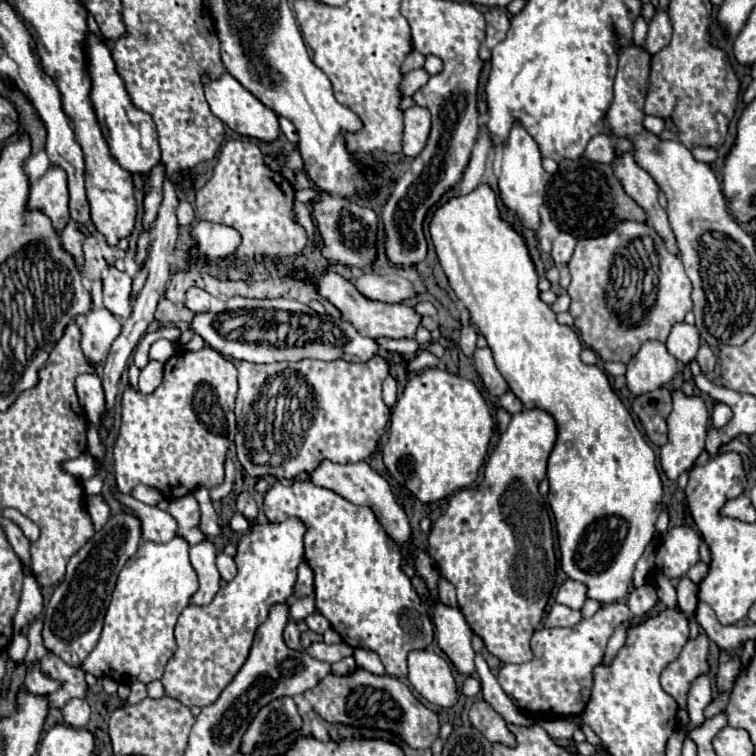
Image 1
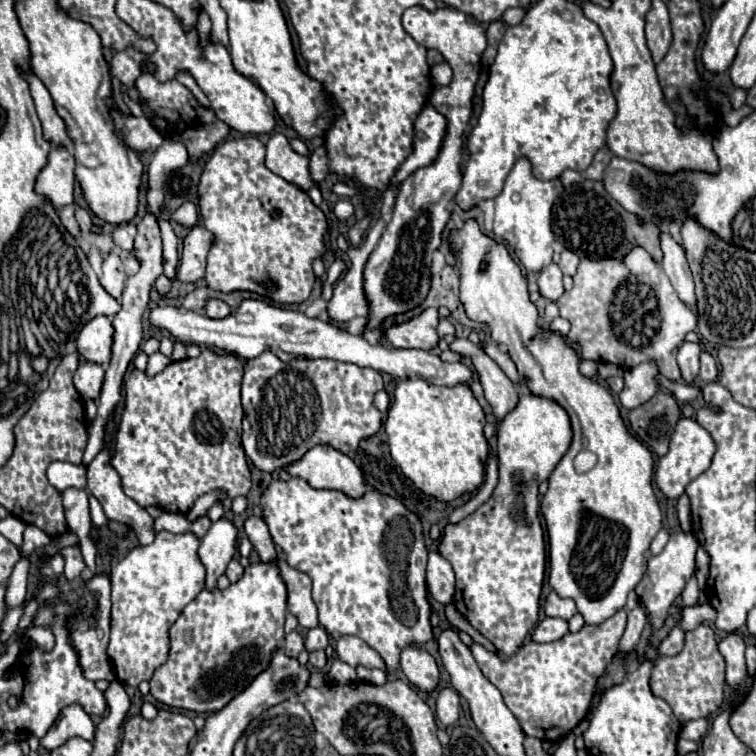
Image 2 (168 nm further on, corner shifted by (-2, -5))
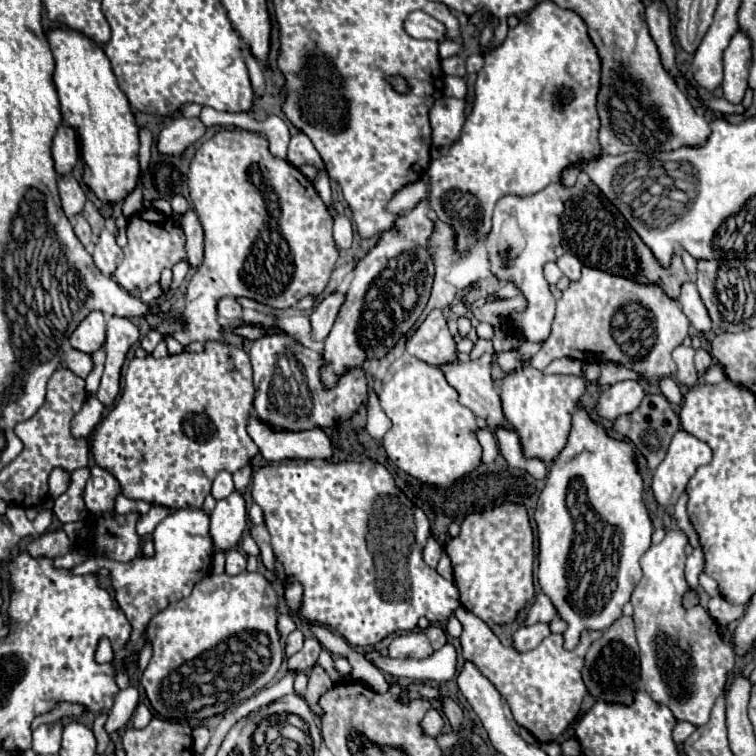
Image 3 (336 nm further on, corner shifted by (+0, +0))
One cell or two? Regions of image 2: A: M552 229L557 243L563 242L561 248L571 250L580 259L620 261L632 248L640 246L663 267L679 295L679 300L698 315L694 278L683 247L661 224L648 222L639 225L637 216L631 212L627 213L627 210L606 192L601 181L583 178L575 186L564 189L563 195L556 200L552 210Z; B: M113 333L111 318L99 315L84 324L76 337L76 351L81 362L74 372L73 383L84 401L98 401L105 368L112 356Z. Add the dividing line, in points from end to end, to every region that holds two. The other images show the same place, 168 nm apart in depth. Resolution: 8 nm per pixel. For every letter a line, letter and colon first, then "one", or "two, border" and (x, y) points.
A: two, border (664, 229), (659, 234), (659, 246), (663, 254), (660, 265)
B: two, border (81, 360), (99, 363), (104, 368)

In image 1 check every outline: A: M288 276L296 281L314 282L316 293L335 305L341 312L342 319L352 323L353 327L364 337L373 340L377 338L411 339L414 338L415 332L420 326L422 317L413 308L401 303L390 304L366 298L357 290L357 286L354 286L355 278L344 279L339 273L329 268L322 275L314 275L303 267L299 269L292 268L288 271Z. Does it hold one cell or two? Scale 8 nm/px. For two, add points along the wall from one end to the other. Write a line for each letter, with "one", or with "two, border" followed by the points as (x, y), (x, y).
A: one

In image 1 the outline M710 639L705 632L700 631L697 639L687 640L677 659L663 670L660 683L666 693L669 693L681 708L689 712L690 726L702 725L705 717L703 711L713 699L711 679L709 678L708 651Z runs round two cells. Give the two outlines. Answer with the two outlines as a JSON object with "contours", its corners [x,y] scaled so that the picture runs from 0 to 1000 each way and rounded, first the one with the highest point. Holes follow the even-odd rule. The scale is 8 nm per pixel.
{"contours":[[[[926,835],[922,845],[909,847],[896,872],[877,886],[873,903],[901,937],[907,937],[910,913],[925,892],[937,892],[939,845]]],[[[925,892],[910,913],[907,938],[911,942],[913,960],[929,959],[930,940],[943,925],[940,898],[937,892]]]]}

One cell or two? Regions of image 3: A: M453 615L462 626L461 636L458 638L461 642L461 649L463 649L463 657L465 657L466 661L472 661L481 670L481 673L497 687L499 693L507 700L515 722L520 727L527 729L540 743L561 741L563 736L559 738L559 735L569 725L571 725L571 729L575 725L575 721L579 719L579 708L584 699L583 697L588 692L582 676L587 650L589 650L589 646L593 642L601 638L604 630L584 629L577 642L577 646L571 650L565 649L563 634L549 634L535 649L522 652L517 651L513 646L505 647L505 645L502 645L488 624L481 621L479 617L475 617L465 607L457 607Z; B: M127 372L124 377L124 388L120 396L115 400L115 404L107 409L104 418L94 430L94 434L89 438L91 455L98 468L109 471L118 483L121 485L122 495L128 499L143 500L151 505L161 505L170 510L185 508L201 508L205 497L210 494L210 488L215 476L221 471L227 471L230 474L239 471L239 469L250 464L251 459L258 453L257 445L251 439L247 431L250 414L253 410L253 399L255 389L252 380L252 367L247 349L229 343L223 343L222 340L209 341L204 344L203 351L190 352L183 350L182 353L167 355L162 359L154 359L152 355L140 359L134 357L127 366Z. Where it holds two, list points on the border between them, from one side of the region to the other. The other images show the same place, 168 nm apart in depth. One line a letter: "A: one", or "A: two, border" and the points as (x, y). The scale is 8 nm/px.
A: one
B: one

